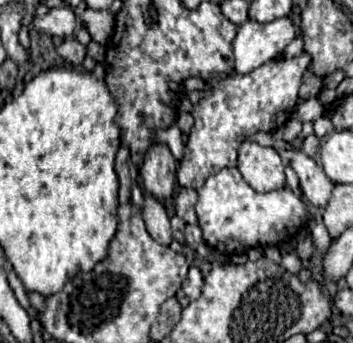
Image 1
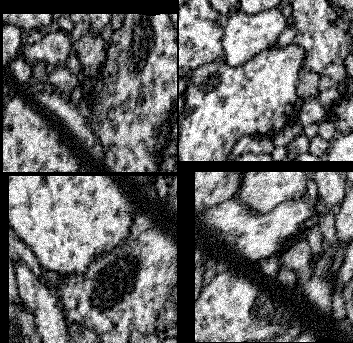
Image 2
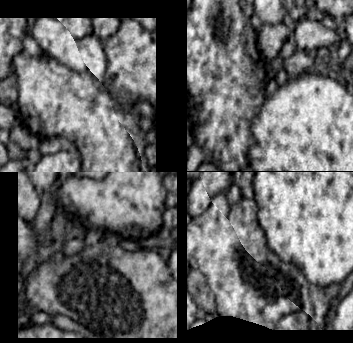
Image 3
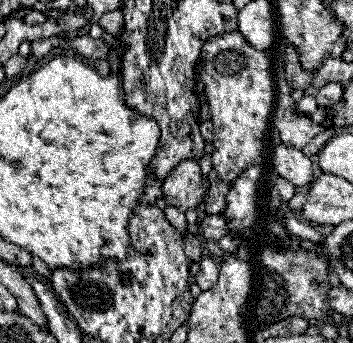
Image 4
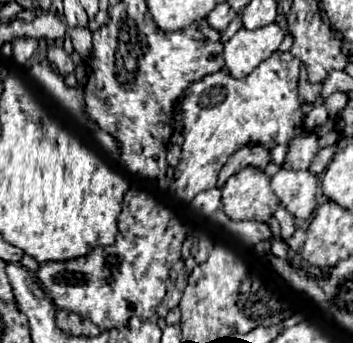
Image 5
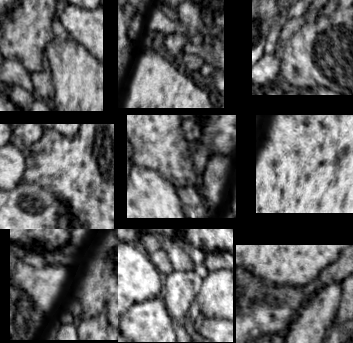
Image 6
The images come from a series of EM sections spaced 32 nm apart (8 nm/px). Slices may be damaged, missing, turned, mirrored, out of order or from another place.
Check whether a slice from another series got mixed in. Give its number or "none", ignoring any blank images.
none

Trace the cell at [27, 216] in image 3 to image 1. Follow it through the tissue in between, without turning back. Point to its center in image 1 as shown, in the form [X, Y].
[350, 204]

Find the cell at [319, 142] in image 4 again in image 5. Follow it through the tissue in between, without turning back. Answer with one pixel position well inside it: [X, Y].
[323, 161]

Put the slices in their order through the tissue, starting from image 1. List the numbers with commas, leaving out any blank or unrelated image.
1, 3, 2, 6, 5, 4

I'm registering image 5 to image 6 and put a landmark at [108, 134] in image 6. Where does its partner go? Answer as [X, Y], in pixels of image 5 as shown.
[122, 29]

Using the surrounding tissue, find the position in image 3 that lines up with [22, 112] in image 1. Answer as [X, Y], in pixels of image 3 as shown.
[347, 109]

